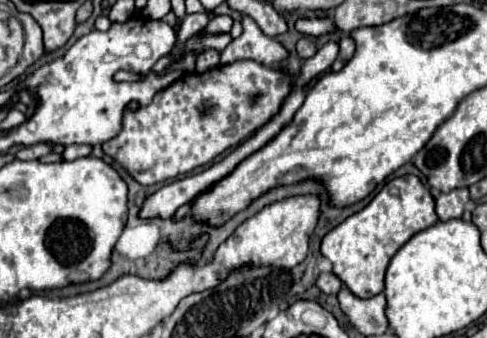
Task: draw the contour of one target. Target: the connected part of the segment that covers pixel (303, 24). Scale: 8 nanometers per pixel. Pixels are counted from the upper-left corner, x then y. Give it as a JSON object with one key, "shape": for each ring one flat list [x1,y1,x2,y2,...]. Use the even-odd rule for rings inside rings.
{"shape":[[298,18,296,24,294,24,294,28,298,32,302,32,302,34,315,37,336,30,333,22,324,20,324,18]]}

